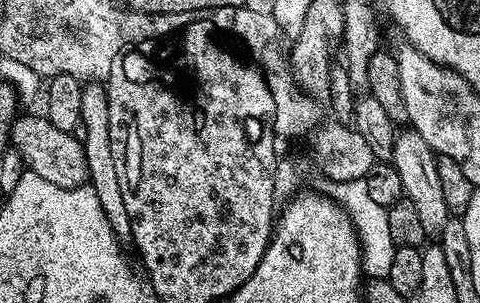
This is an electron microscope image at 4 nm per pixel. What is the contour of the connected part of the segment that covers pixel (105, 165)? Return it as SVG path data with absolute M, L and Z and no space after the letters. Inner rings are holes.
M89 84L85 86L80 129L85 130L83 145L87 156L88 185L92 186L95 196L99 196L99 205L103 208L103 216L107 216L107 224L111 224L117 241L122 244L128 243L133 236L131 216L127 216L127 207L125 207L123 192L119 185L119 172L115 172L115 156L111 153L109 91L104 85Z

